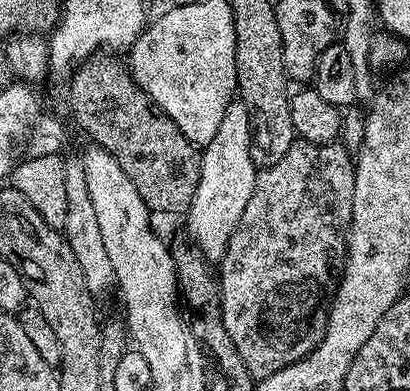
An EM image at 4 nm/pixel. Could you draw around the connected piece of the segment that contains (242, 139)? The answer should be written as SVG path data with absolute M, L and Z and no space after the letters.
M241 100L232 101L228 104L228 112L224 112L224 120L220 120L216 136L212 136L212 140L201 151L200 180L184 221L190 229L189 241L203 252L225 251L240 216L244 216L244 207L252 196L256 177L256 167L250 155L251 133L245 104Z

